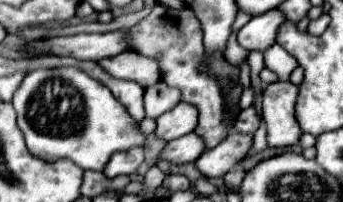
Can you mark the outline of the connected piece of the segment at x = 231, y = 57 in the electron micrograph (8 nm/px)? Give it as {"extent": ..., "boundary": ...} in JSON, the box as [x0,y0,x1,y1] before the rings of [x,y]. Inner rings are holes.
{"extent":[226,33,248,67],"boundary":[[[232,33],[230,39],[228,39],[228,47],[226,47],[226,61],[240,67],[246,59],[248,59],[248,51],[242,49],[238,43],[236,43],[237,33]]]}

